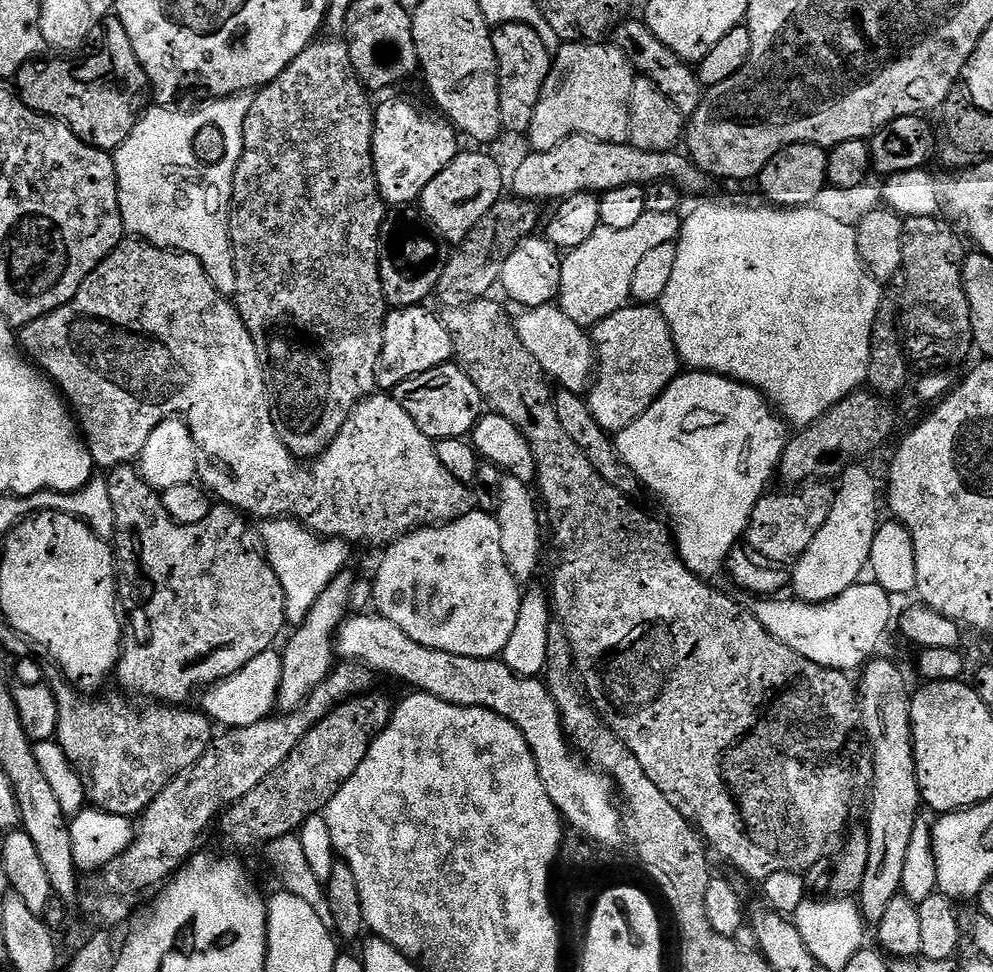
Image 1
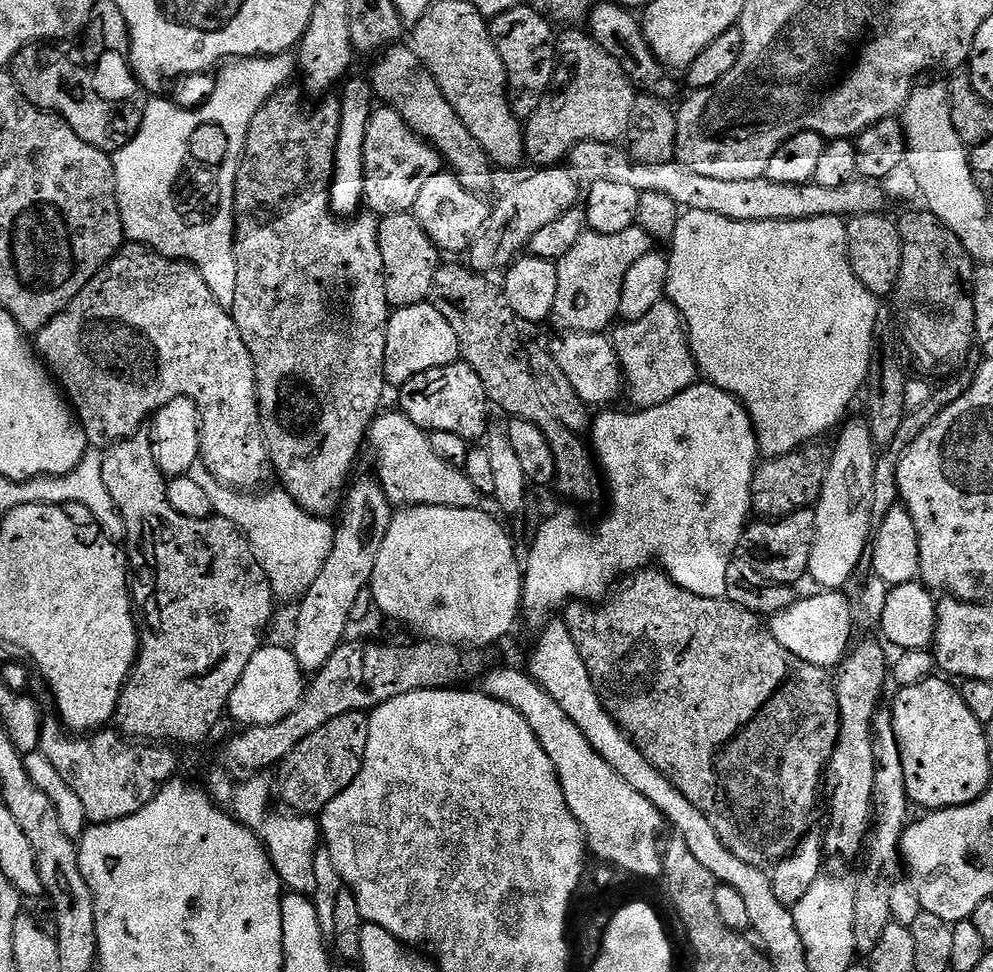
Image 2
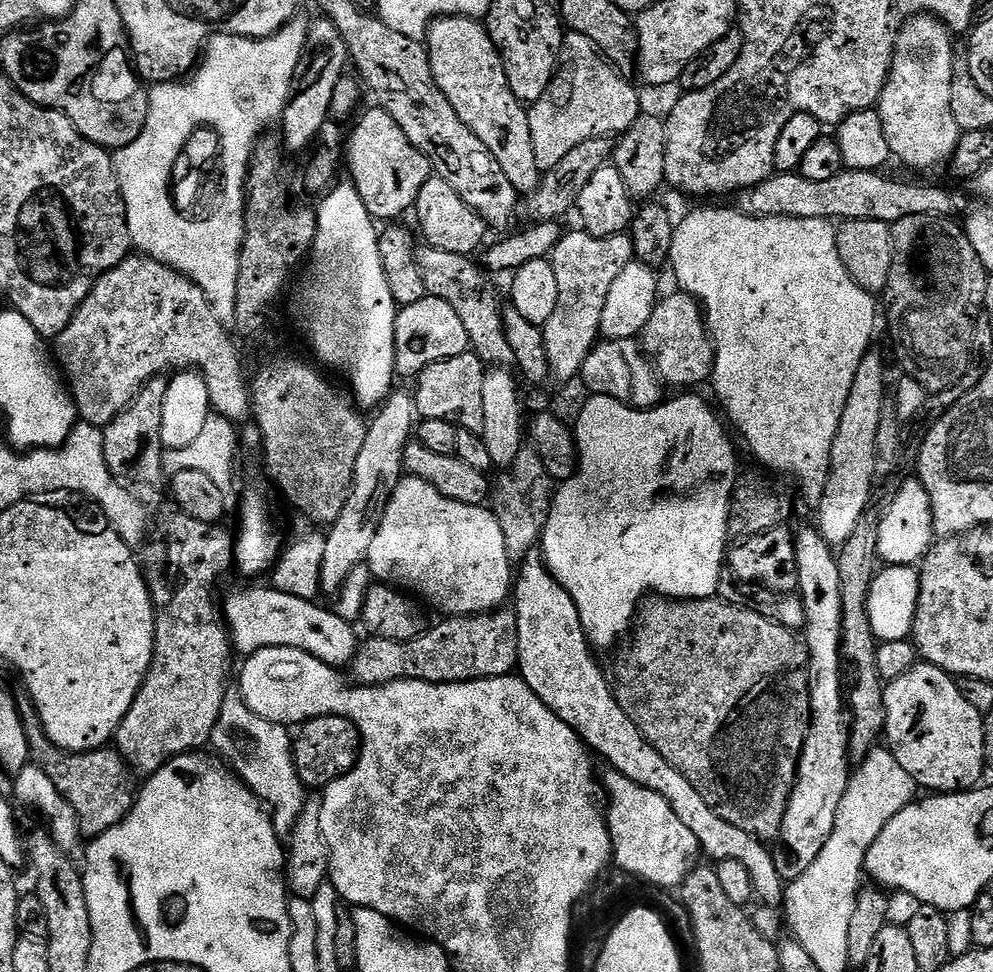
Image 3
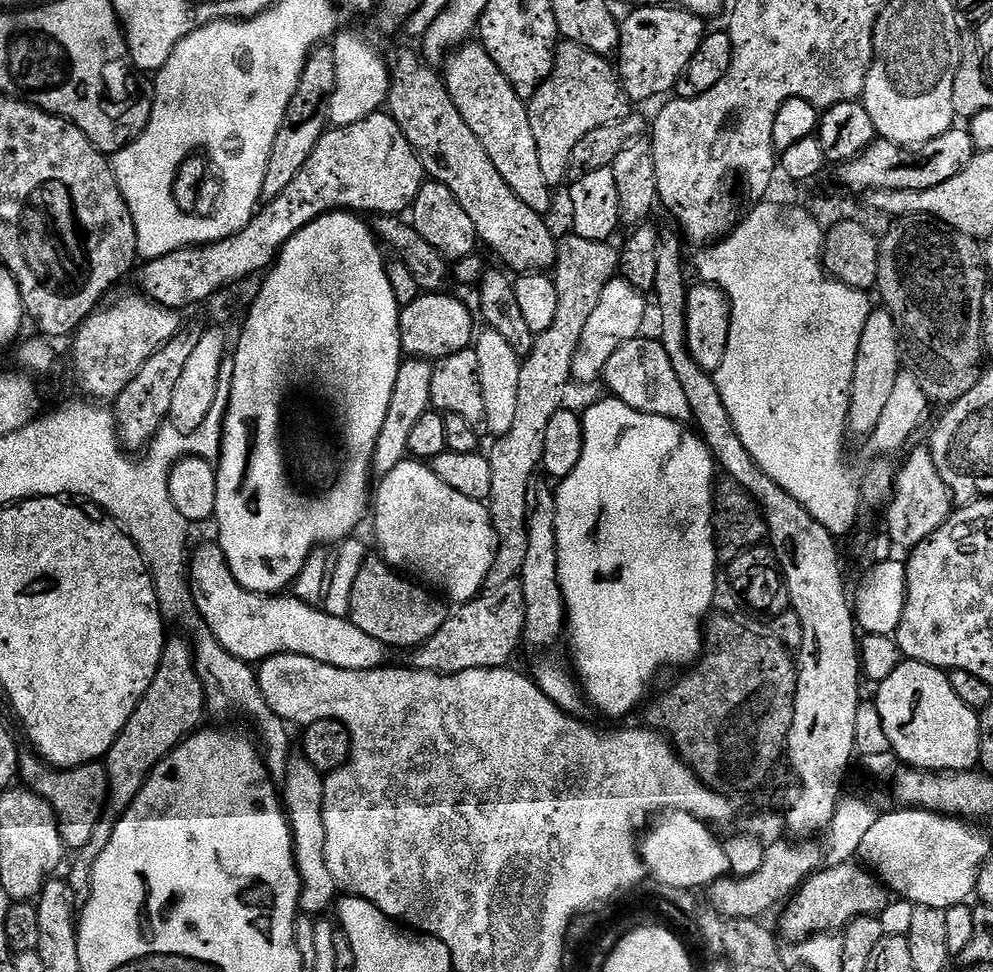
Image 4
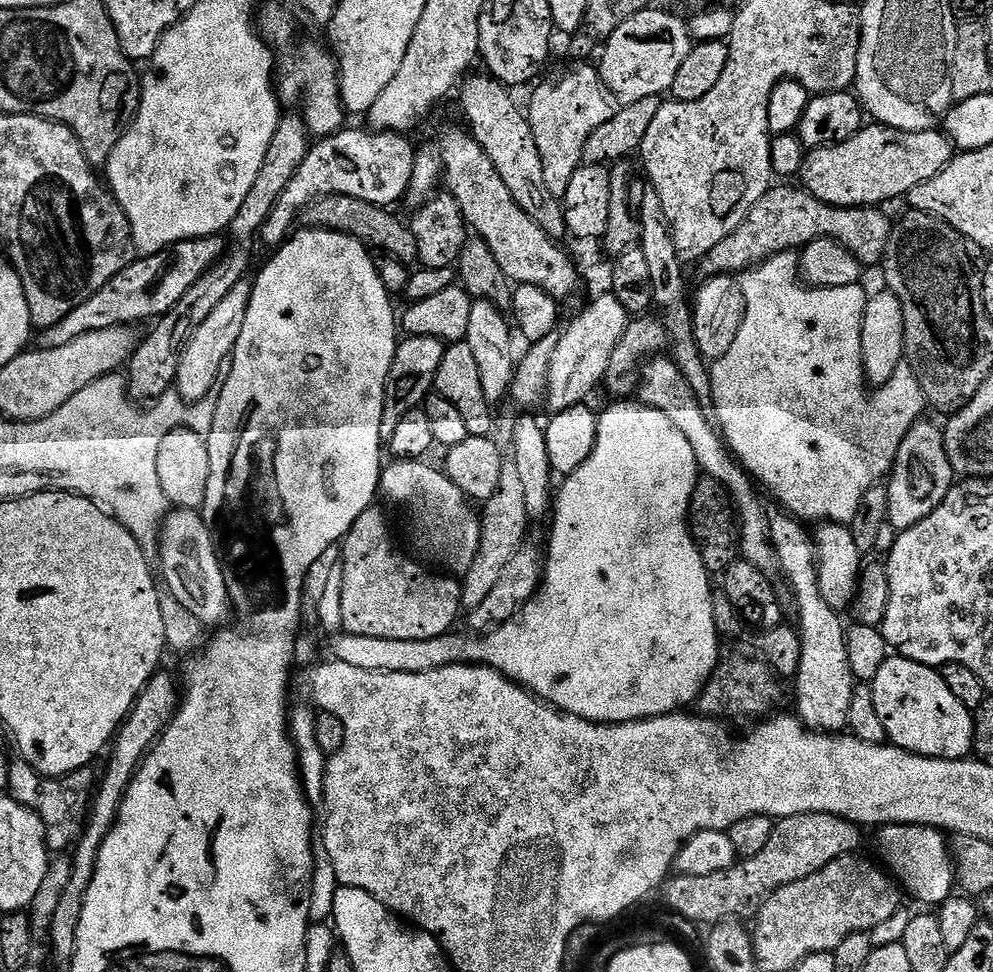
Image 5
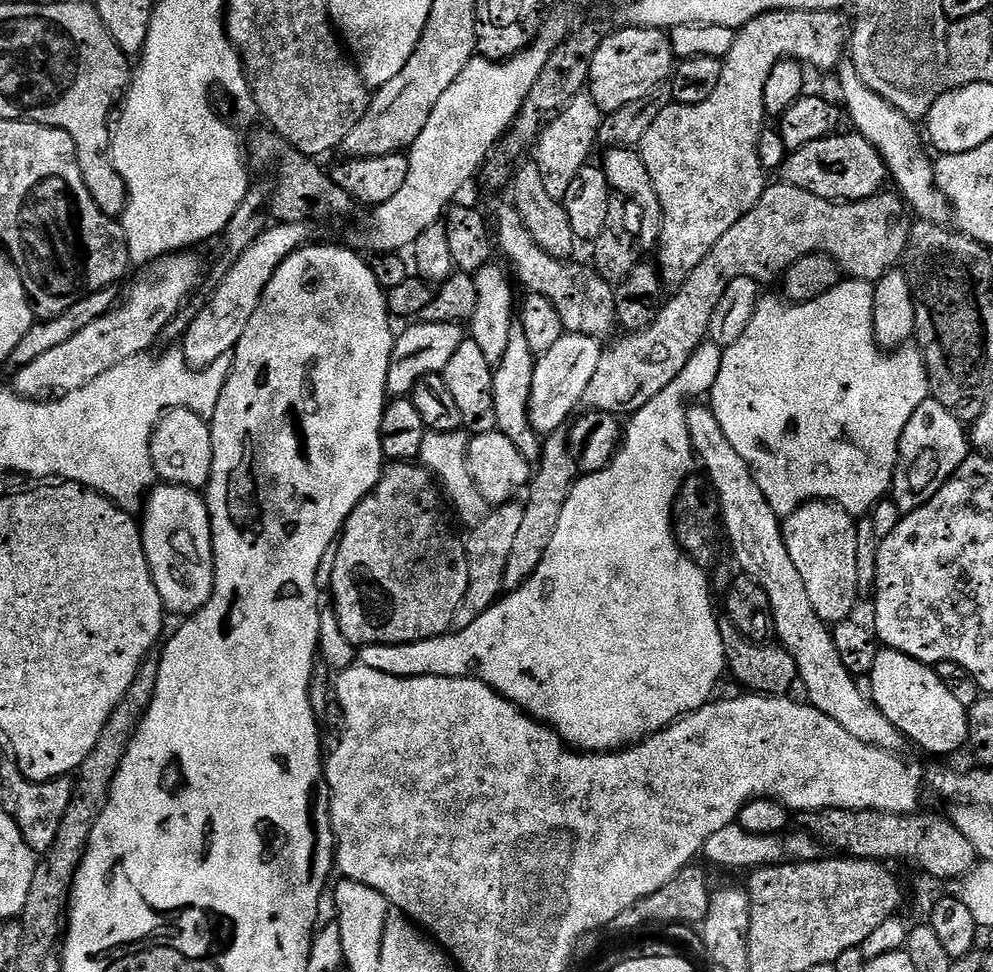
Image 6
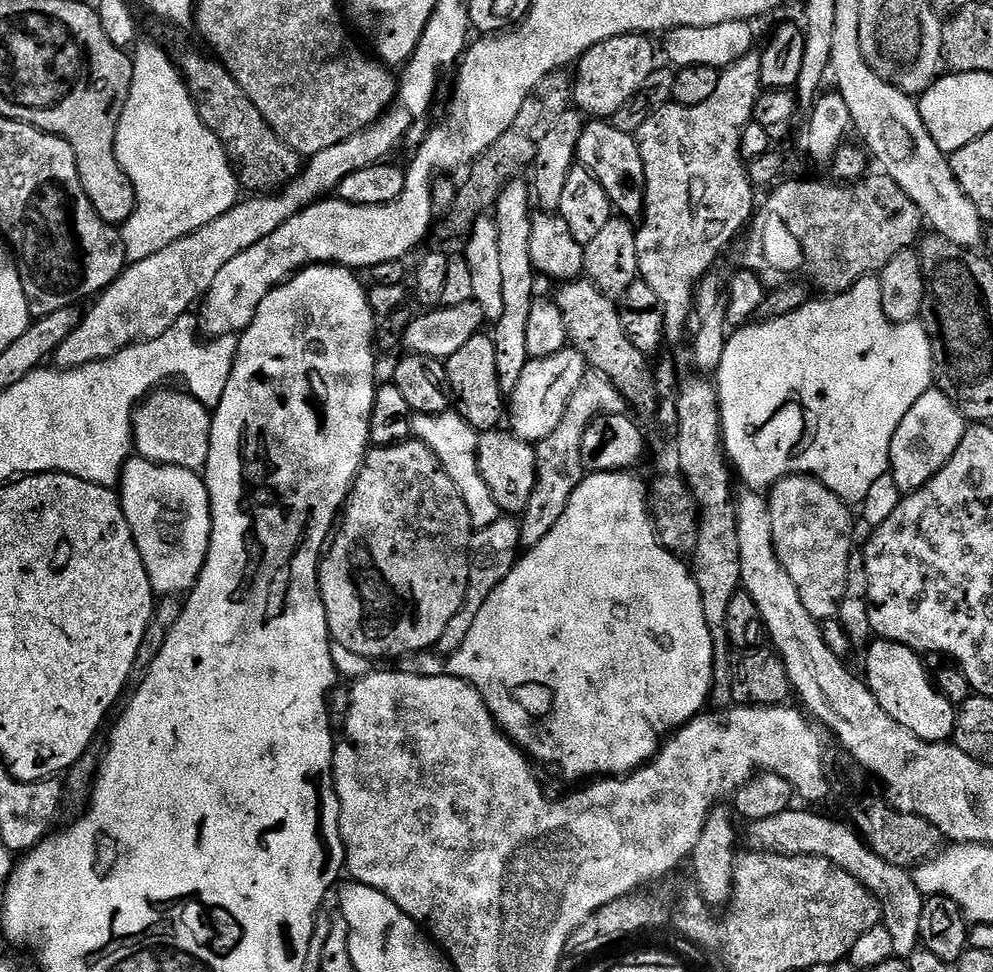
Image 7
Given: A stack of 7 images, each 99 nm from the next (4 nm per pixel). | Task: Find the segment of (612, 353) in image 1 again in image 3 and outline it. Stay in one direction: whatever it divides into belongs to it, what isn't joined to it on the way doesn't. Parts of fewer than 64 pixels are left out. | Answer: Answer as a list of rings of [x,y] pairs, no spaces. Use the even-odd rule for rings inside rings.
[[[675,290],[665,295],[650,314],[642,333],[645,356],[652,361],[656,375],[665,385],[673,384],[676,390],[692,390],[695,384],[707,385],[712,379],[712,367],[716,361],[716,345],[708,334],[704,322],[704,309],[690,293]]]

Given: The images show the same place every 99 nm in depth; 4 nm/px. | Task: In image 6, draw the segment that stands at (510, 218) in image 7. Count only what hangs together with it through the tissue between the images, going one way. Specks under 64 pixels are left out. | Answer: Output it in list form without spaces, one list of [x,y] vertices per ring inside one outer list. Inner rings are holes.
[[[516,322],[510,330],[510,342],[506,346],[506,354],[502,354],[502,362],[494,366],[494,414],[498,418],[496,431],[506,434],[514,446],[522,453],[522,458],[529,462],[539,461],[542,447],[542,436],[534,430],[530,420],[530,390],[534,386],[534,370],[537,353],[530,350],[526,343],[526,330]]]

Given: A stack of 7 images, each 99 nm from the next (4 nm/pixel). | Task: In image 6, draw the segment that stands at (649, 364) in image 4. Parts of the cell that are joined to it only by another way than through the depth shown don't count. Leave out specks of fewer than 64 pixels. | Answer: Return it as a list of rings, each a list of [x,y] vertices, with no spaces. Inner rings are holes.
[[[693,403],[688,408],[688,429],[692,439],[692,451],[704,463],[703,471],[712,485],[720,501],[722,528],[732,539],[732,552],[736,555],[736,564],[743,575],[749,576],[770,598],[770,610],[774,614],[776,640],[794,658],[799,683],[808,691],[807,703],[822,710],[842,730],[850,730],[858,742],[873,744],[876,748],[884,748],[889,752],[899,753],[900,747],[906,744],[902,733],[878,710],[871,699],[862,696],[856,682],[842,664],[840,652],[832,641],[829,625],[814,610],[810,603],[810,594],[806,594],[806,586],[802,583],[802,574],[794,567],[790,558],[790,550],[786,550],[784,529],[781,517],[770,510],[770,502],[766,502],[766,494],[762,494],[762,486],[754,478],[752,468],[730,446],[730,438],[722,431],[722,425],[713,414],[711,407]]]

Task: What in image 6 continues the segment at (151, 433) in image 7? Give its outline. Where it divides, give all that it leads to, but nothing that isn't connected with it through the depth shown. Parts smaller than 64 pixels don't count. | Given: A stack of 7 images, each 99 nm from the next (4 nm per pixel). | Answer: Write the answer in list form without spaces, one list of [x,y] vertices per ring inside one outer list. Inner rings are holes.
[[[171,408],[160,417],[156,429],[152,431],[150,454],[161,481],[197,490],[207,489],[214,462],[212,425],[203,415],[194,414],[185,408]]]

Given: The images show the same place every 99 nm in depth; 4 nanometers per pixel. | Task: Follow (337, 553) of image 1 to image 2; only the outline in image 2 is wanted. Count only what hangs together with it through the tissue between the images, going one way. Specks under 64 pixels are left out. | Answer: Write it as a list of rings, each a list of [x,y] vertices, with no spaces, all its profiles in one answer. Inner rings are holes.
[[[201,460],[191,466],[187,475],[209,495],[213,513],[238,526],[250,542],[254,558],[266,571],[267,580],[271,582],[272,591],[277,597],[299,597],[313,584],[326,558],[330,556],[336,537],[335,525],[329,519],[310,515],[282,488],[266,494],[230,488],[212,475]]]

